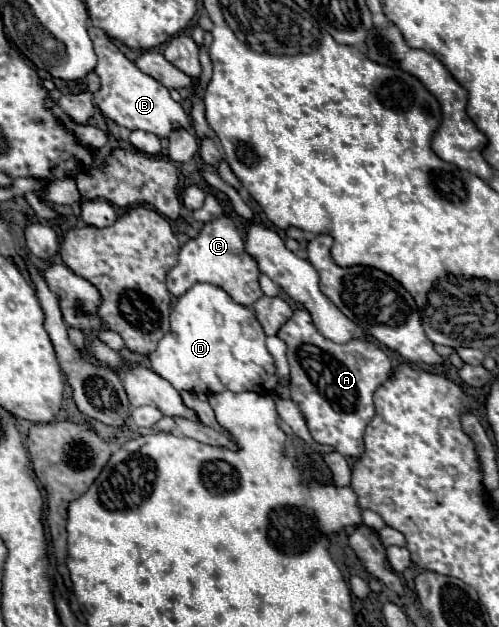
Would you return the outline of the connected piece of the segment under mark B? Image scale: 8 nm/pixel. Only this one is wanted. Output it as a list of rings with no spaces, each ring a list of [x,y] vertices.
[[[89,26],[89,36],[91,36],[91,42],[93,42],[95,54],[97,54],[97,66],[95,66],[93,72],[101,80],[101,86],[95,92],[95,104],[101,108],[101,112],[109,120],[113,120],[113,122],[117,122],[117,124],[121,124],[121,126],[125,126],[129,130],[147,130],[147,132],[153,132],[159,138],[167,136],[175,128],[189,128],[191,126],[189,116],[185,114],[181,104],[175,102],[169,96],[169,90],[163,84],[159,84],[157,80],[153,80],[149,74],[141,72],[109,40],[109,36],[103,30],[99,30],[95,26]]]

